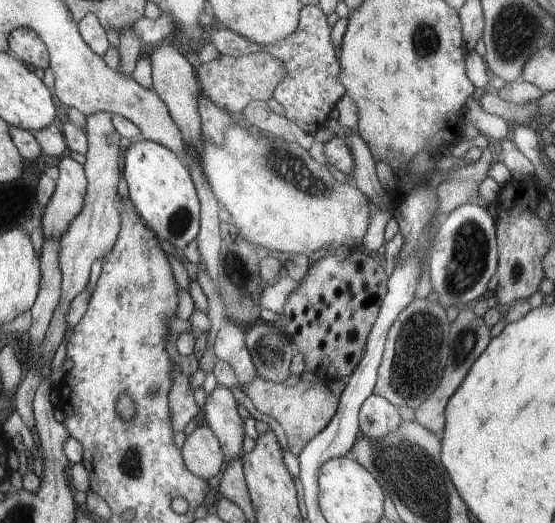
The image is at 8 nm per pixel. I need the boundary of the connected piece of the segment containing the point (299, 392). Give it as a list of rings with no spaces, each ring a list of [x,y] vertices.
[[[258,375],[253,380],[250,380],[248,385],[238,386],[238,389],[248,396],[252,405],[260,413],[264,413],[264,415],[268,415],[268,417],[272,417],[278,422],[278,425],[285,433],[288,450],[294,457],[297,457],[304,445],[314,435],[328,425],[330,418],[336,411],[337,401],[339,400],[325,386],[325,383],[310,383],[300,380],[296,385],[284,387],[283,384],[272,383]]]

